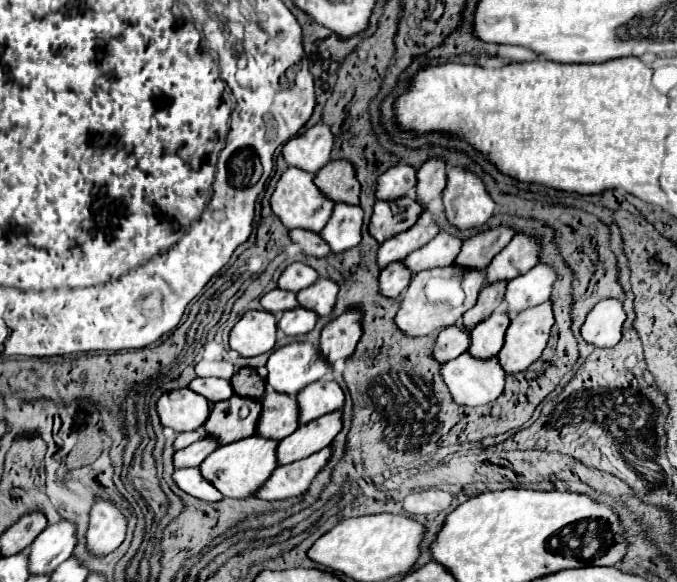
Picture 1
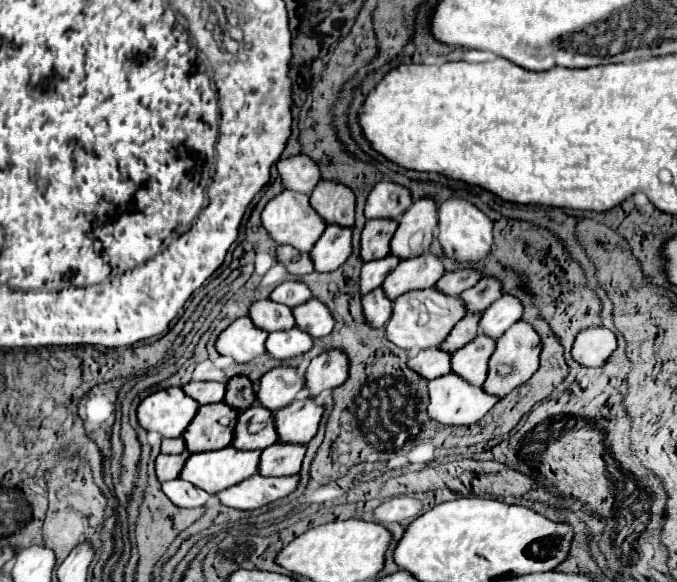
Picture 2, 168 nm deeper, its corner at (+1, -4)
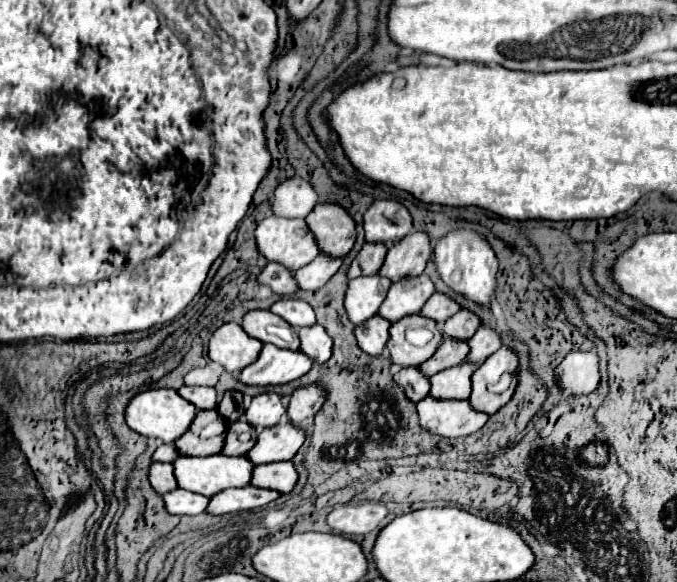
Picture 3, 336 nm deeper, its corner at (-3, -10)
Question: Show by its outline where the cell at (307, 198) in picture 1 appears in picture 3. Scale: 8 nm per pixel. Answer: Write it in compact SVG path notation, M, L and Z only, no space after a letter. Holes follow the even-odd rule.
M267 217L255 229L257 251L267 259L275 261L289 271L297 271L311 263L317 255L317 243L303 219L281 219Z

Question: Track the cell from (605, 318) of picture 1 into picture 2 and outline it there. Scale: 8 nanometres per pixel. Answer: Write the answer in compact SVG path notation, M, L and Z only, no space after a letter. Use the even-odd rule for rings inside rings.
M591 327L579 331L571 355L583 367L601 367L615 347L617 337L613 331L607 327Z

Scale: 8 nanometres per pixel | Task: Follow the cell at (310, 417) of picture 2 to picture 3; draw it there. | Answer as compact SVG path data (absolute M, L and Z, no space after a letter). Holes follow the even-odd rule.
M283 419L275 427L259 431L255 447L245 457L251 459L253 465L289 461L303 445L303 439L305 439L305 433L293 423L289 423L287 419Z

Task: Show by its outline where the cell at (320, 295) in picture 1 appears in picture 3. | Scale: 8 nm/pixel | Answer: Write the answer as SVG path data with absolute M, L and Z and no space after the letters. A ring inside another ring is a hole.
M321 325L299 329L299 339L301 339L299 351L305 353L307 357L311 357L313 363L321 365L321 363L325 363L331 357L333 341L329 339L327 331Z

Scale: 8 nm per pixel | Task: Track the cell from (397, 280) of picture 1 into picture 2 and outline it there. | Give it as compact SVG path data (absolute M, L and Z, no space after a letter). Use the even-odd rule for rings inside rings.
M383 287L363 295L363 313L371 327L383 327L391 317L391 309L393 303L387 301L387 297L383 297Z

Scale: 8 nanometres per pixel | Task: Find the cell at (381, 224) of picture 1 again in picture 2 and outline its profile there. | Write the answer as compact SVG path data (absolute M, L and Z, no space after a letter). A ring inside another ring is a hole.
M367 221L361 233L361 259L381 259L391 251L391 237L395 235L397 221Z

